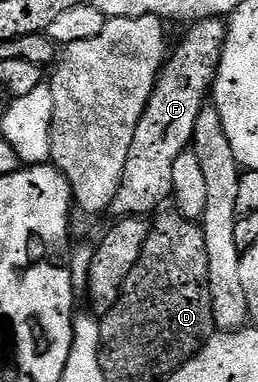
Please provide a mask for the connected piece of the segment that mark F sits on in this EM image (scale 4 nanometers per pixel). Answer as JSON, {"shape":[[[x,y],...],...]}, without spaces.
{"shape":[[[220,17],[198,19],[189,27],[192,28],[185,33],[184,40],[173,51],[171,48],[150,93],[150,101],[138,121],[138,129],[134,129],[130,157],[126,157],[124,176],[110,208],[113,216],[151,216],[164,205],[159,203],[167,199],[169,202],[172,195],[174,161],[178,161],[180,154],[189,150],[198,117],[209,102],[228,36],[227,22]]]}

